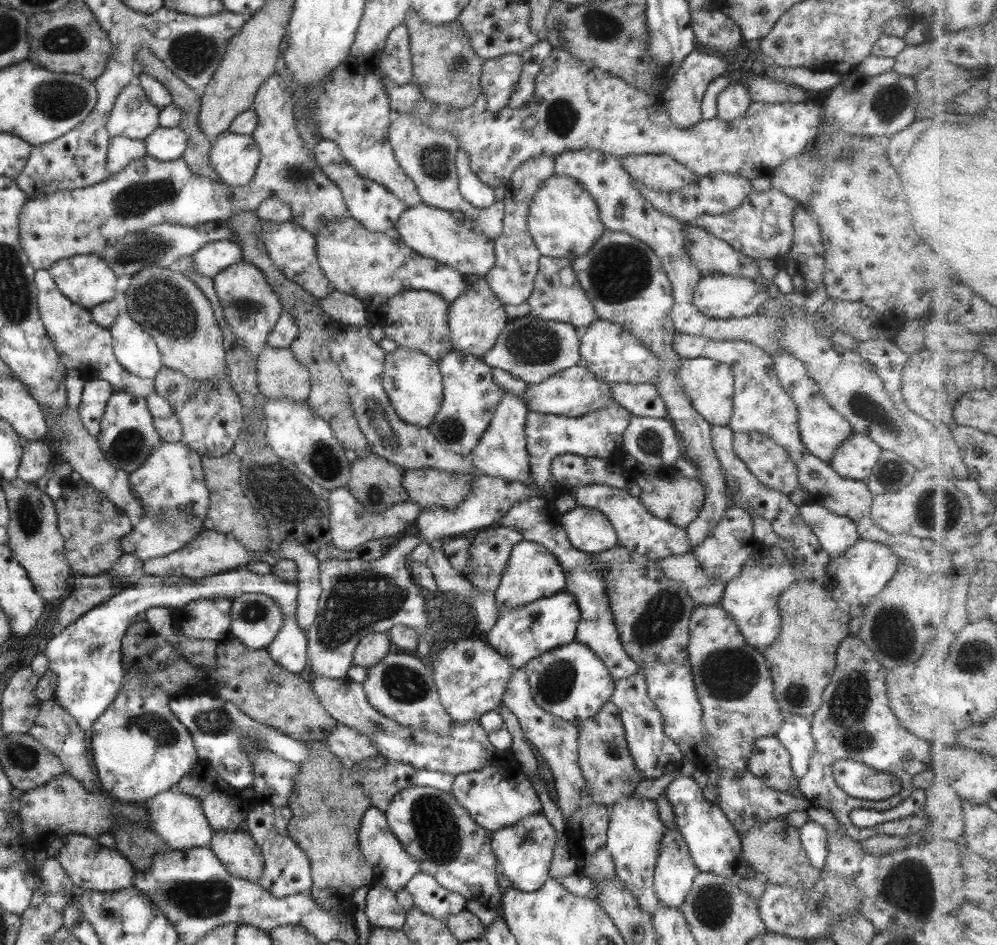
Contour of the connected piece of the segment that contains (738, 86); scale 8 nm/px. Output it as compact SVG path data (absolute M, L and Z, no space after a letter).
M731 83L717 98L717 117L724 121L733 121L742 117L753 100L742 83Z

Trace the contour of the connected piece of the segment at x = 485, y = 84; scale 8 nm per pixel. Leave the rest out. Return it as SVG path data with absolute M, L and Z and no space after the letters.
M505 54L485 59L481 71L481 90L486 99L487 110L498 112L507 106L510 95L520 80L521 57L517 54Z

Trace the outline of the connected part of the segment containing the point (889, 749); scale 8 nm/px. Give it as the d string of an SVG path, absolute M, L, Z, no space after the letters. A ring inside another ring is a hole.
M850 632L840 643L834 674L830 684L823 690L822 704L810 720L810 734L815 740L815 747L809 758L808 771L802 779L798 779L798 789L810 807L832 812L832 816L838 818L843 826L844 834L858 842L875 835L910 838L910 832L890 830L890 824L886 823L873 826L874 830L856 826L851 815L855 809L886 811L895 808L899 800L909 798L921 780L921 775L930 772L932 766L931 743L906 730L888 704L885 683L888 671L858 635ZM841 758L863 762L876 771L892 774L901 781L900 792L894 799L887 801L851 798L836 785L832 774L832 765Z

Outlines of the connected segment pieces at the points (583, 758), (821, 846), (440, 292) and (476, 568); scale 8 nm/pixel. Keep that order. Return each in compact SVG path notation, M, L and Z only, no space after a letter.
M612 701L605 702L598 714L584 720L578 727L578 765L592 801L598 805L613 806L624 795L634 794L638 783L646 779L642 772L636 771L619 708Z
M808 819L799 830L802 849L810 859L811 865L822 871L828 851L826 829L814 820Z
M347 215L343 220L323 226L314 236L317 240L319 265L330 285L336 291L358 298L370 309L410 290L430 291L452 304L466 289L465 275L412 250L395 228L386 232L370 232L355 218Z
M492 525L480 530L475 538L469 540L468 570L462 570L461 574L470 585L475 586L480 592L495 592L500 586L501 576L506 569L512 548L522 540L521 531L513 527Z

